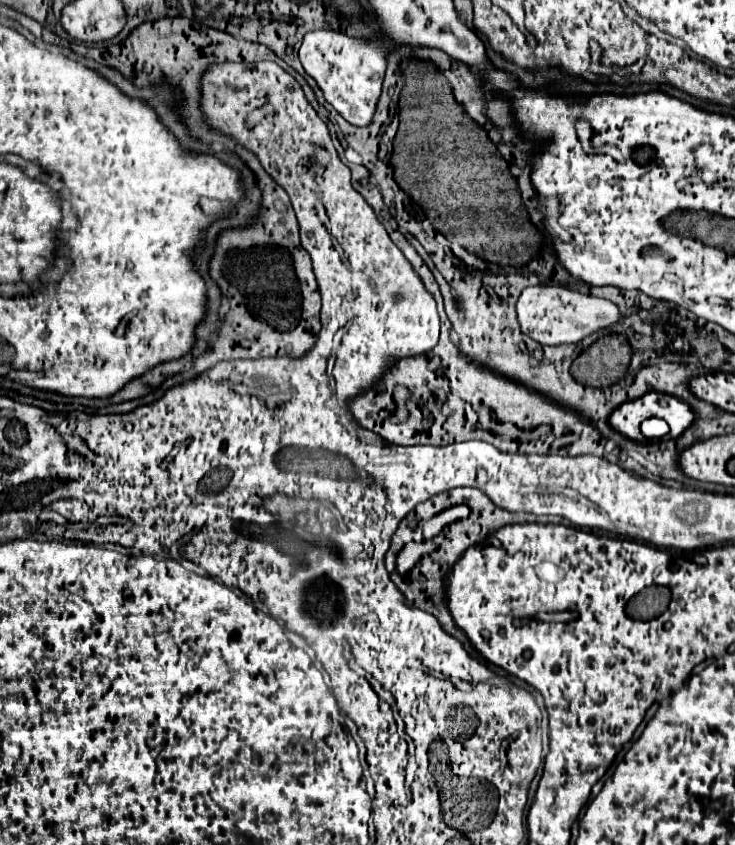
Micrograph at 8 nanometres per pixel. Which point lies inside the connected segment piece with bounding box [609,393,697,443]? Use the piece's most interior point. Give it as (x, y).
(627, 419)

